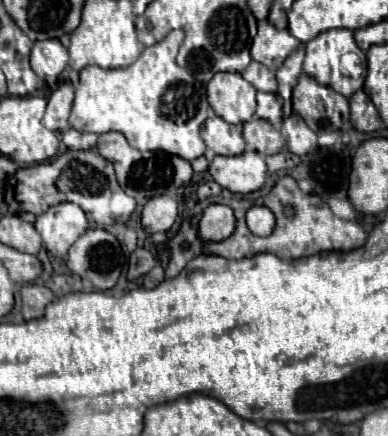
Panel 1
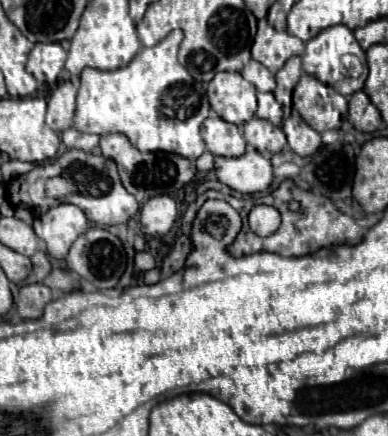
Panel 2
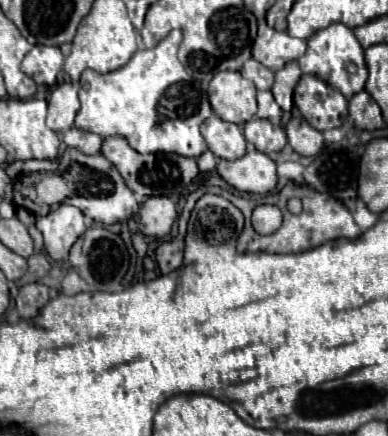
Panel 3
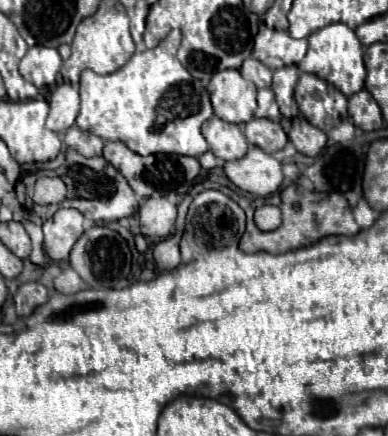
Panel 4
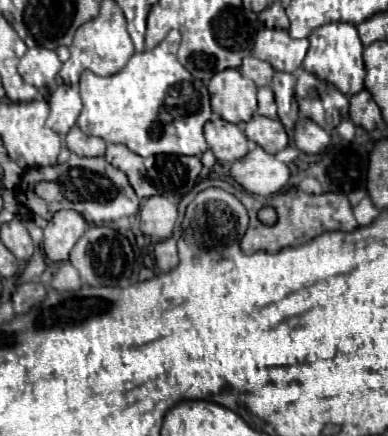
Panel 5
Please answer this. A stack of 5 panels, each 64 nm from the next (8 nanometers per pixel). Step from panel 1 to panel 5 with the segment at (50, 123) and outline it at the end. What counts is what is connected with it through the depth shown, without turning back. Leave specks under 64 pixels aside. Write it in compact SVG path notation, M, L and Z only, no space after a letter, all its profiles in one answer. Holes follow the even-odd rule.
M62 84L50 94L48 104L50 104L50 116L46 120L46 126L64 136L80 116L82 110L80 94L72 90L68 84Z

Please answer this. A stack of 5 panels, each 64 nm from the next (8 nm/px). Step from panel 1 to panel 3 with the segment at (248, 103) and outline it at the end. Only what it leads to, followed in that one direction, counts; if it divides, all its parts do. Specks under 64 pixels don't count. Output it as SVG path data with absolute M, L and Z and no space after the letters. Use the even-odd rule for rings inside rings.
M218 72L210 80L208 98L216 116L238 126L256 114L256 86L240 72Z

